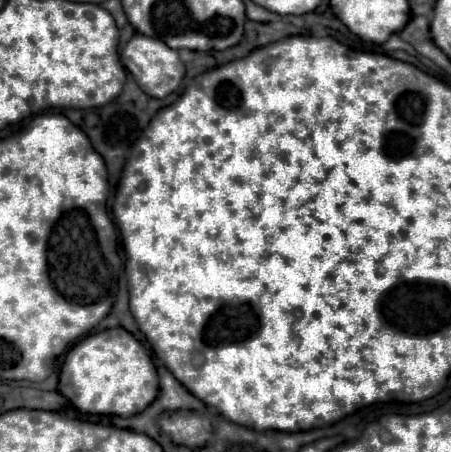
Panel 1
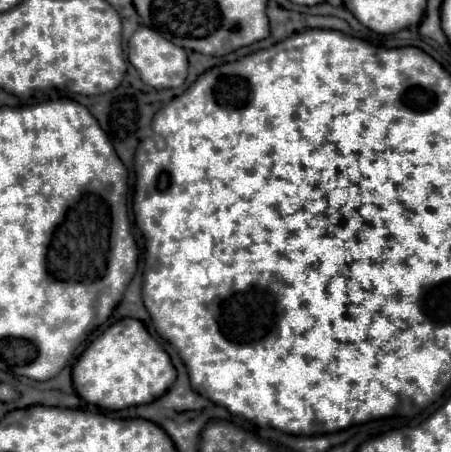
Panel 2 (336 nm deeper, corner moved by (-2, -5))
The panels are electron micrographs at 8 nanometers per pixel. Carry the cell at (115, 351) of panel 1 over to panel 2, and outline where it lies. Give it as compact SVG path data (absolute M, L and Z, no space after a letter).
M122 319L98 335L80 355L72 369L76 393L100 409L120 411L130 405L156 401L174 383L176 369L168 353L150 337L138 319Z

